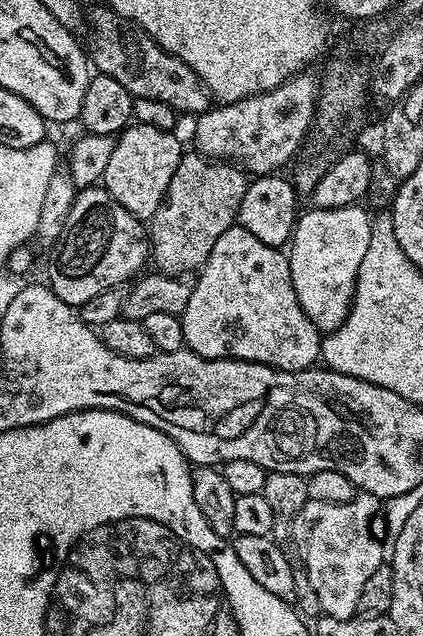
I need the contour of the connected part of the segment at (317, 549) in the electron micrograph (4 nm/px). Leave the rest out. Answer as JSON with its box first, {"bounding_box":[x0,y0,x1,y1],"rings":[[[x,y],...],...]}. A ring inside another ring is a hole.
{"bounding_box":[293,492,383,620],"rings":[[[364,492],[358,493],[350,502],[339,504],[308,501],[297,513],[293,534],[305,561],[302,562],[303,569],[311,580],[311,588],[315,588],[315,596],[319,596],[324,617],[335,620],[354,617],[358,613],[363,583],[371,577],[375,568],[383,565],[381,546],[373,535],[373,517],[376,514],[378,517],[379,499]]]}

